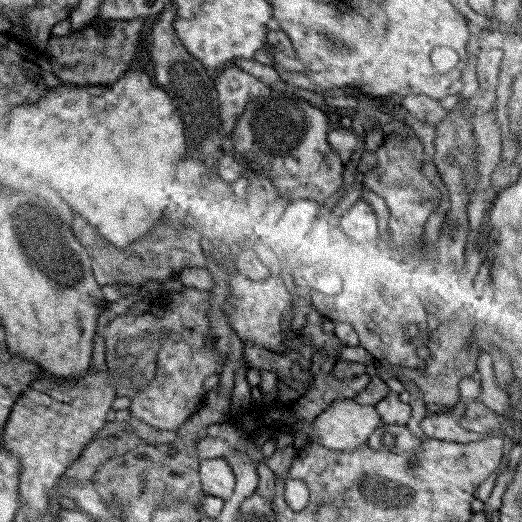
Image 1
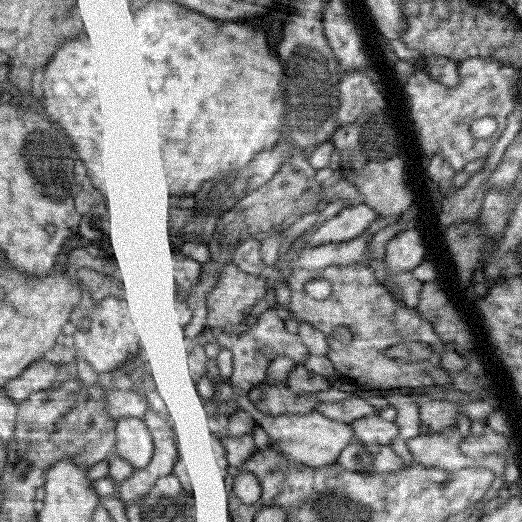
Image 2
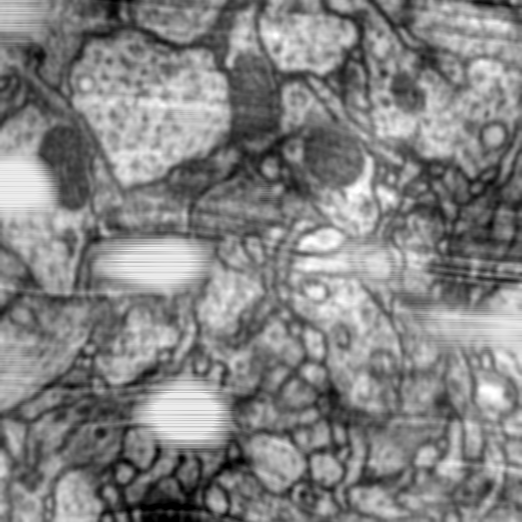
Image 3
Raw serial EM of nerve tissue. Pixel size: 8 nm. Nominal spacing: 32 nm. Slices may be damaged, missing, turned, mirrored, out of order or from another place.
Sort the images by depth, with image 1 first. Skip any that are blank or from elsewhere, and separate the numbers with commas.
1, 3, 2

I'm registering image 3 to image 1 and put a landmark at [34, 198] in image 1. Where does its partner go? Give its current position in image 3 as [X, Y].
[71, 126]

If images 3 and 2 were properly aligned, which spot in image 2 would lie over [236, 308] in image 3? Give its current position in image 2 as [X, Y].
[239, 303]

